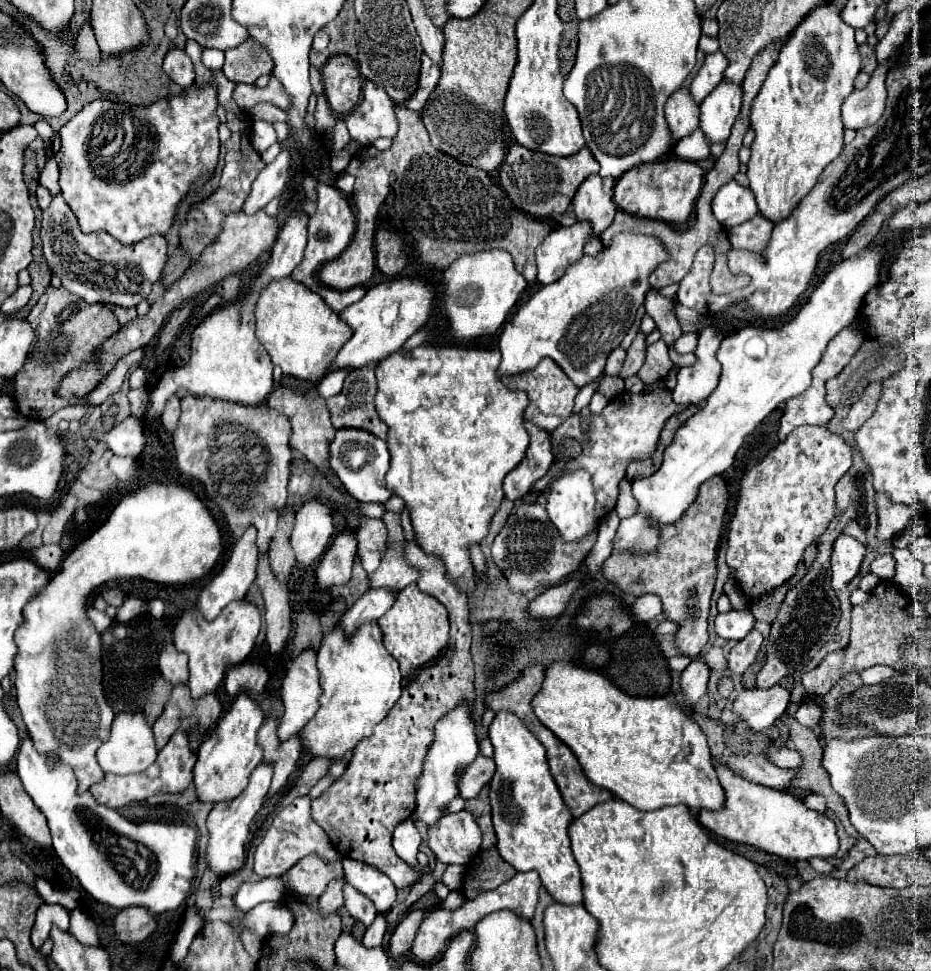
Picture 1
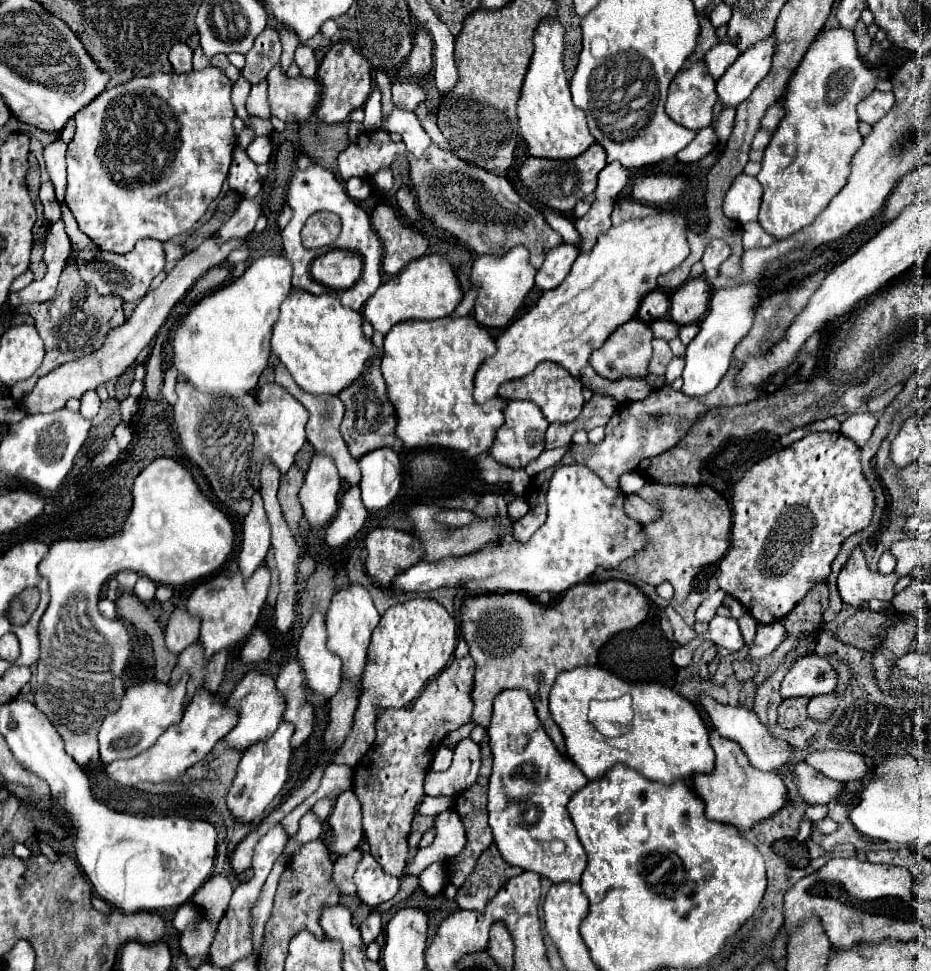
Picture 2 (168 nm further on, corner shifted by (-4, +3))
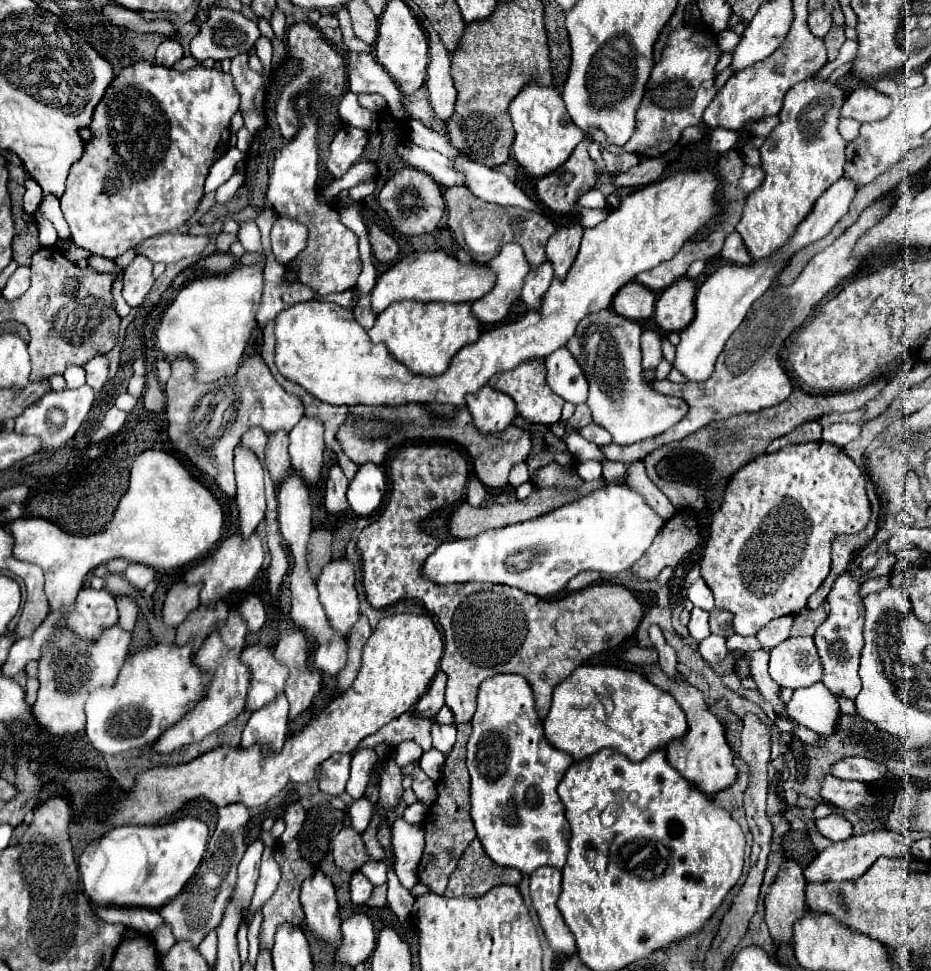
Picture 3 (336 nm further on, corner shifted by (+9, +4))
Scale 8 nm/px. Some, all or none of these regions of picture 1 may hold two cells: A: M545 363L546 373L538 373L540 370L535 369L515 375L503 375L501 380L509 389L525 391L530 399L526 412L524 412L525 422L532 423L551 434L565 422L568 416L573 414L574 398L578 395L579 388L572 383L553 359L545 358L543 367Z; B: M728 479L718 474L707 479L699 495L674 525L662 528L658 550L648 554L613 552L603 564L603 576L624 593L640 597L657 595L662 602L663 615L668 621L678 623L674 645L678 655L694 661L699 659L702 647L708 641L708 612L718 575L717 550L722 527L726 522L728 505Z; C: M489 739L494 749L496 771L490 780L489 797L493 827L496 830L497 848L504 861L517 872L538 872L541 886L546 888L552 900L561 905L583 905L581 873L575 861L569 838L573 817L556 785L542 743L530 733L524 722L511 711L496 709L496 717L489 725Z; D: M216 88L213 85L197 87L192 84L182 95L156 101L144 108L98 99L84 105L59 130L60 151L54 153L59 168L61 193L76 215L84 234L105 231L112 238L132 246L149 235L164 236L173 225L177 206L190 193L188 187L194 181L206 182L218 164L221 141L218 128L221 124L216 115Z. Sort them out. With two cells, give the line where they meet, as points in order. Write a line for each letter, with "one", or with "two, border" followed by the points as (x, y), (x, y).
A: one
B: one
C: one
D: one

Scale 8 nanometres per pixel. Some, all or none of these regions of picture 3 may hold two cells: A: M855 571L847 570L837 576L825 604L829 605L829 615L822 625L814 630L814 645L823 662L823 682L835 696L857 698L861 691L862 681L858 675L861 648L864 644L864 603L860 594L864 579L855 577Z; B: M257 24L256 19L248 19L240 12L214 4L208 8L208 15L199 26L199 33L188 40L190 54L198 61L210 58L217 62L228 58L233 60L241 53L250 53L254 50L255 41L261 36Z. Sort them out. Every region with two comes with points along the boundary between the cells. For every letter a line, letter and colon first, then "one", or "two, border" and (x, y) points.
A: one
B: one

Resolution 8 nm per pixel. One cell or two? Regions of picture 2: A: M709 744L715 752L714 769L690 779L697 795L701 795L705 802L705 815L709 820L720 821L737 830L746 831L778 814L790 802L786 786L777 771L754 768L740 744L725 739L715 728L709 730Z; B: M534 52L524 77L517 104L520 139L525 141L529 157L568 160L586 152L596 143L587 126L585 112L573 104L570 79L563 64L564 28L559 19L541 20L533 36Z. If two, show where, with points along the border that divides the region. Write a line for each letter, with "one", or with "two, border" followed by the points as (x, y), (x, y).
A: one
B: one

